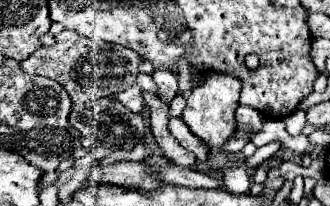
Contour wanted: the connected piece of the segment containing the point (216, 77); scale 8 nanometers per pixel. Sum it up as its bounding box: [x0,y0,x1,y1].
[182,72,244,166]

